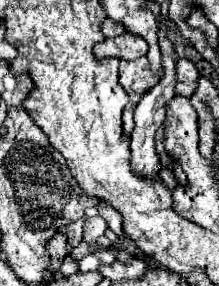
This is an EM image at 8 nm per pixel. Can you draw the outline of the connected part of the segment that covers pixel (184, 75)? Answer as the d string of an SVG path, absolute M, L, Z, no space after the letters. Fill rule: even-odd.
M186 58L178 59L176 63L178 85L176 85L176 95L182 95L182 97L192 97L196 87L198 87L198 69L194 63Z

